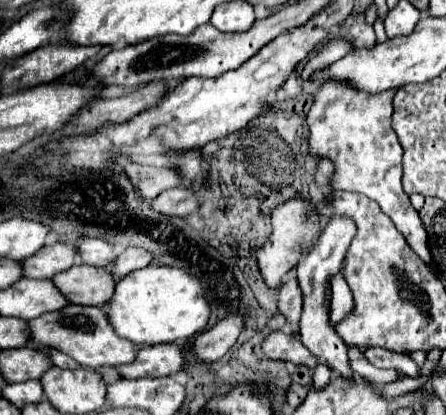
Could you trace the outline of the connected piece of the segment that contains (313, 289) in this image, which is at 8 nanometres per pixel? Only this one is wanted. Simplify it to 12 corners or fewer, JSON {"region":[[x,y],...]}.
{"region":[[332,216],[298,264],[302,344],[352,380],[344,340],[328,324],[324,284],[354,238],[350,216]]}

